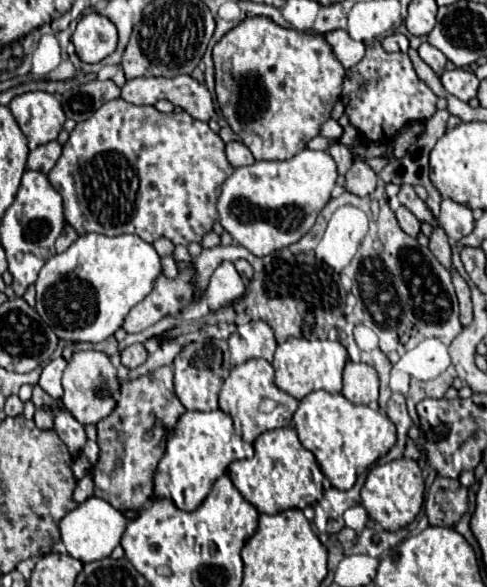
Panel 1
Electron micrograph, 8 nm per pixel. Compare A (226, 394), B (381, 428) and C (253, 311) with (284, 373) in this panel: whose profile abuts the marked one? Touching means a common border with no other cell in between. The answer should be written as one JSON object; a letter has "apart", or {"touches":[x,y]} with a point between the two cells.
{"A":{"touches":[280,388]},"B":{"touches":[317,390]},"C":{"touches":[304,337]}}

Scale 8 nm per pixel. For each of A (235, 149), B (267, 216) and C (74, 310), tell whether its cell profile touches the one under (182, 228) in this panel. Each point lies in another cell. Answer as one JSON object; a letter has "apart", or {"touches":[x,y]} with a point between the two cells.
{"A":{"touches":[227,158]},"B":{"touches":[220,194]},"C":{"touches":[118,235]}}

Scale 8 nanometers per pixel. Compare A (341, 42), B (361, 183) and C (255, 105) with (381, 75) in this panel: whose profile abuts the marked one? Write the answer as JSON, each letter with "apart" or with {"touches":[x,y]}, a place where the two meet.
{"A":{"touches":[359,60]},"B":"apart","C":{"touches":[341,83]}}

